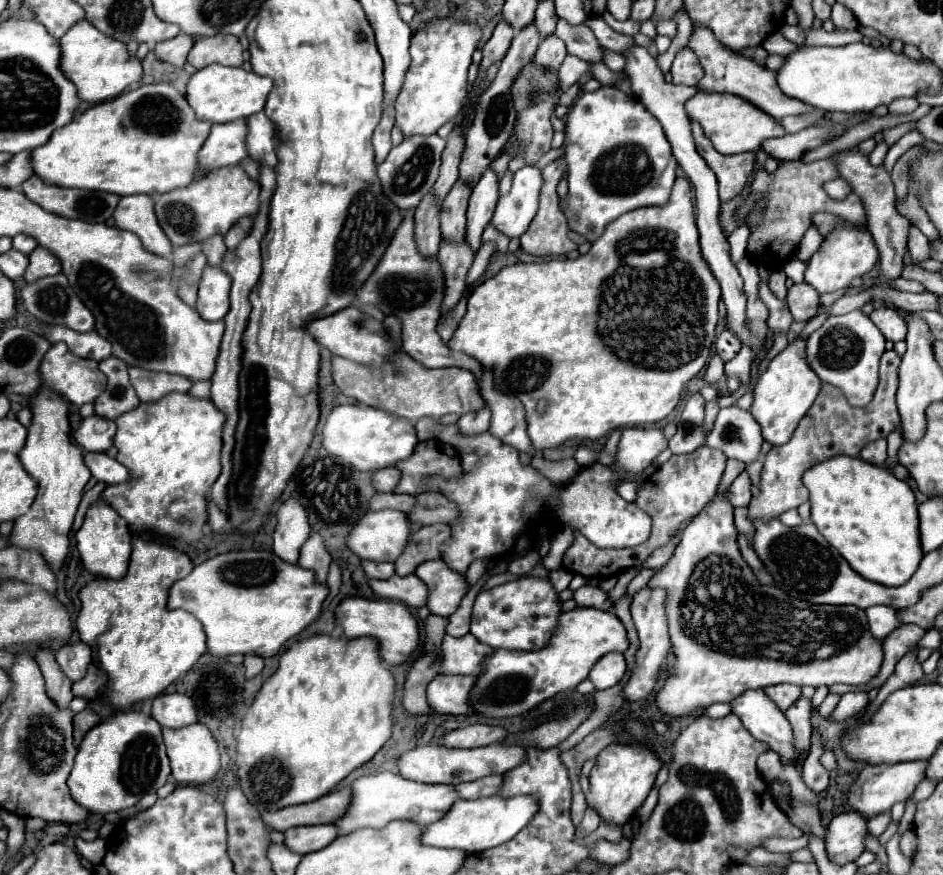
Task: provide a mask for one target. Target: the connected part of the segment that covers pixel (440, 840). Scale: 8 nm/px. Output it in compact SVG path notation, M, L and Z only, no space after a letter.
M532 795L520 797L482 797L472 801L458 801L440 821L428 825L422 835L422 843L446 849L462 849L462 851L484 851L510 841L518 831L522 831L530 819L536 815L540 801Z

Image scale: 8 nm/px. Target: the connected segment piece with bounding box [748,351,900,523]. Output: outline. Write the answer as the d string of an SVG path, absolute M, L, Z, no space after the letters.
M886 351L880 359L880 385L874 393L874 399L862 407L850 407L846 397L836 387L828 383L822 385L814 405L802 417L800 425L796 427L792 439L786 445L772 447L770 453L764 457L764 467L760 473L760 487L758 495L752 497L748 503L748 519L770 521L780 517L788 509L796 509L806 501L806 487L802 483L802 473L810 469L814 463L822 463L836 455L850 455L858 457L860 449L874 439L888 437L900 425L900 413L896 407L896 389L898 389L898 367L900 357L896 351Z

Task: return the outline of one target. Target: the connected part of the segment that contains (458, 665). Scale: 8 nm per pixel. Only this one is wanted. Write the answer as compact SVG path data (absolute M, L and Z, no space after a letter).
M472 633L464 637L446 635L442 641L440 673L444 675L478 675L484 669L484 659L492 653L488 645L476 641Z

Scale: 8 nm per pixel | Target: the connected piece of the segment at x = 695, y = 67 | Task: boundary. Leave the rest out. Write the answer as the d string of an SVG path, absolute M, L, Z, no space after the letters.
M684 47L682 51L678 51L670 73L672 73L672 83L696 85L698 79L702 79L702 65L698 63L696 53L690 47Z

